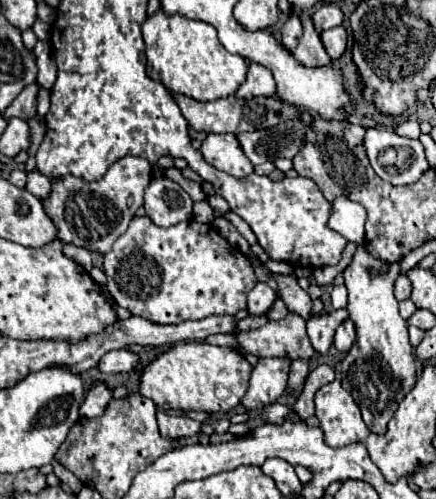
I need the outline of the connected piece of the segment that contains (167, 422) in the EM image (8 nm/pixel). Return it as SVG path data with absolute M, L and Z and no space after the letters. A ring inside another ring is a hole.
M165 411L157 413L157 423L159 423L159 431L163 437L171 437L171 439L179 439L179 437L191 437L195 433L201 431L201 423L185 417L185 415L167 415Z

